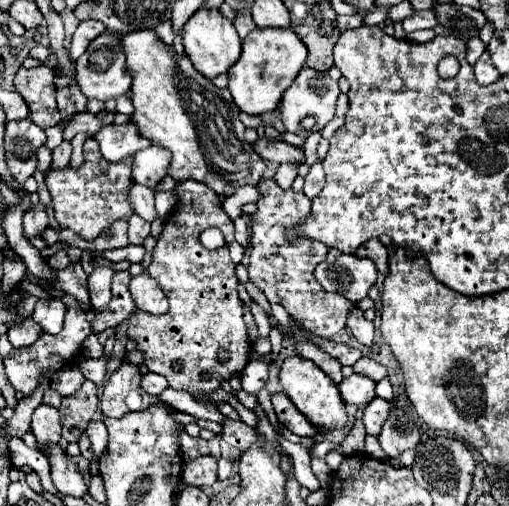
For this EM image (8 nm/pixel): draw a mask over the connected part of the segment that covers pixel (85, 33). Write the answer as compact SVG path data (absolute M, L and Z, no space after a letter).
M96 21L80 23L76 33L74 33L74 37L72 37L72 41L70 41L70 55L72 55L72 59L76 61L86 51L90 41L94 41L104 31L106 31L106 27L102 23L96 23Z

